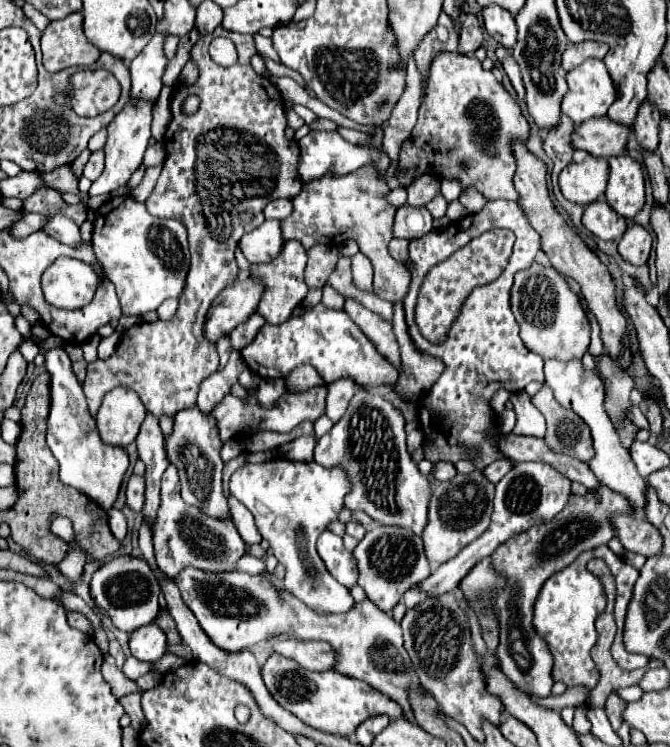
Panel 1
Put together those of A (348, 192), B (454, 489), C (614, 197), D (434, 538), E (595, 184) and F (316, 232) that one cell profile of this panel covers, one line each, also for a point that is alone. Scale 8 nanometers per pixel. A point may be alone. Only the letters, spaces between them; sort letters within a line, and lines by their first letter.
A F
B D
C
E

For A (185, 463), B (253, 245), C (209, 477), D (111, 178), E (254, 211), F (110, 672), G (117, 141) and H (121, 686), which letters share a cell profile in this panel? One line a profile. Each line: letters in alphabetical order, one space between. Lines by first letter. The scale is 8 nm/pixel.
A C
B
D G
E
F H

